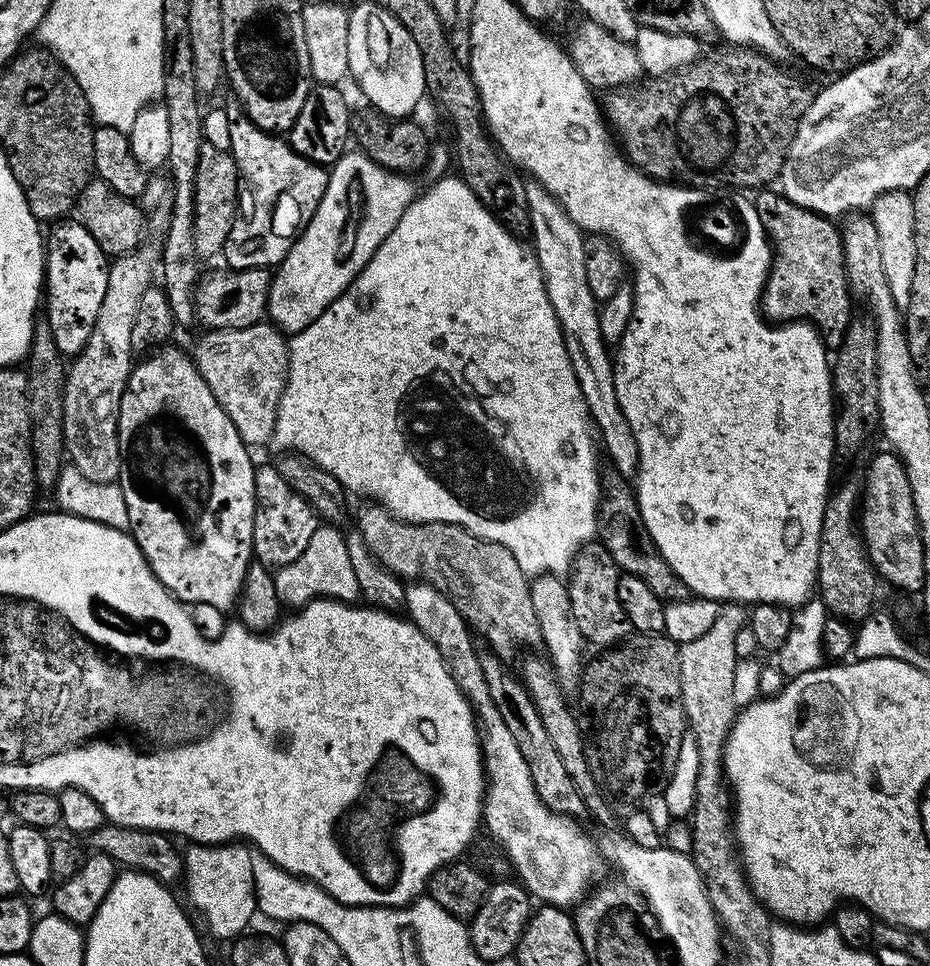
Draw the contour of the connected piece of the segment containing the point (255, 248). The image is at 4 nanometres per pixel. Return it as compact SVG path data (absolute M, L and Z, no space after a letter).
M231 103L223 107L226 118L230 118L230 151L238 166L238 198L236 217L222 256L228 259L227 267L232 270L272 270L284 261L290 246L314 218L318 202L326 194L329 169L298 154L283 135L254 126L239 103Z

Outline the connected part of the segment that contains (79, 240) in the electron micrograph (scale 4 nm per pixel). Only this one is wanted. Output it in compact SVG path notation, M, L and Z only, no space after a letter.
M61 218L51 225L52 233L46 236L44 253L44 286L46 295L42 300L43 311L53 331L54 342L65 358L74 358L90 334L94 334L94 322L98 322L98 310L102 310L102 298L108 289L109 257L105 256L102 246L94 242L94 234L86 230L76 218Z

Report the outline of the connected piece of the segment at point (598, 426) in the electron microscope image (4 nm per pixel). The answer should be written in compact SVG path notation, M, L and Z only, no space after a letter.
M536 180L525 183L526 206L528 207L528 227L530 229L530 247L536 257L540 273L544 275L544 285L554 306L554 312L564 332L564 345L572 363L574 374L582 394L588 414L592 417L598 440L604 443L608 456L612 459L611 467L625 478L635 477L640 468L638 442L622 406L618 406L618 390L614 390L614 360L610 355L609 345L600 337L598 318L600 309L590 286L586 282L586 246L585 233L566 214L566 210Z

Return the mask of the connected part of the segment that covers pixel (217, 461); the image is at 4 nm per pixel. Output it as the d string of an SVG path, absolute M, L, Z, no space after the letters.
M160 346L151 354L145 355L144 360L135 365L126 382L126 390L122 394L120 403L120 417L118 418L118 442L120 443L120 479L118 481L122 490L122 498L126 498L126 511L130 513L130 535L136 541L136 545L142 550L150 570L162 582L167 592L172 593L177 600L185 605L209 604L212 608L235 609L236 599L240 597L240 587L245 578L245 572L249 564L253 563L252 535L254 534L254 518L256 516L256 487L254 478L256 468L252 464L252 456L249 445L245 444L234 422L218 406L210 386L206 386L206 378L196 369L196 361L188 356L180 348L168 348Z

